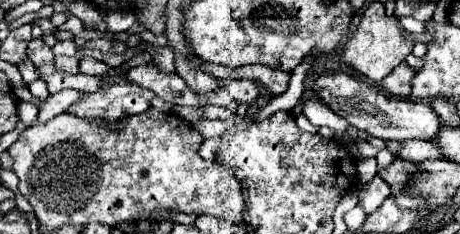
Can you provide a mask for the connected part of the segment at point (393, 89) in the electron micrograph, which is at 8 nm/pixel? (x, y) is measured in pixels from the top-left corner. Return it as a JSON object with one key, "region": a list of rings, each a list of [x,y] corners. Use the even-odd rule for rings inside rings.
{"region":[[[403,61],[399,63],[385,79],[383,79],[383,89],[387,95],[393,97],[409,97],[411,95],[411,77],[413,69]]]}

